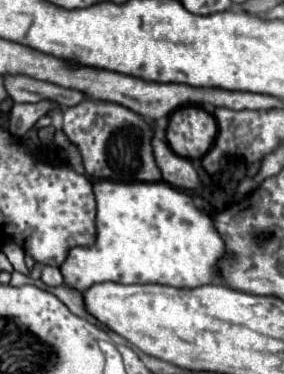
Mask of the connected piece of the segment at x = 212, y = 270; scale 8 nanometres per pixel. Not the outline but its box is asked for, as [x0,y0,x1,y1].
[60,179,226,293]

